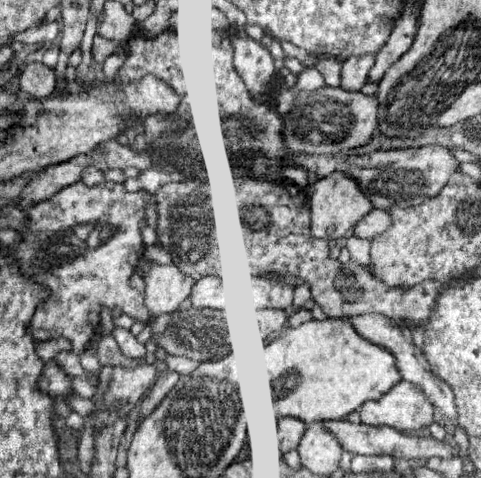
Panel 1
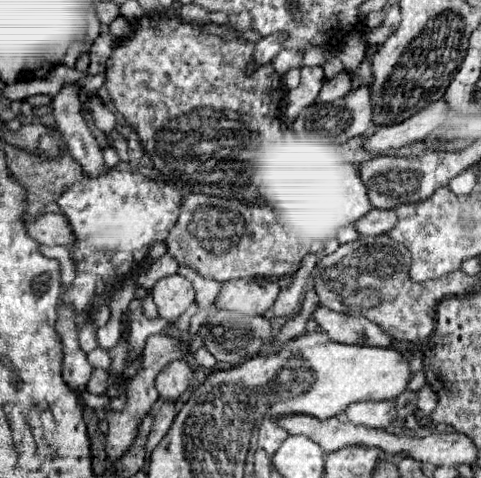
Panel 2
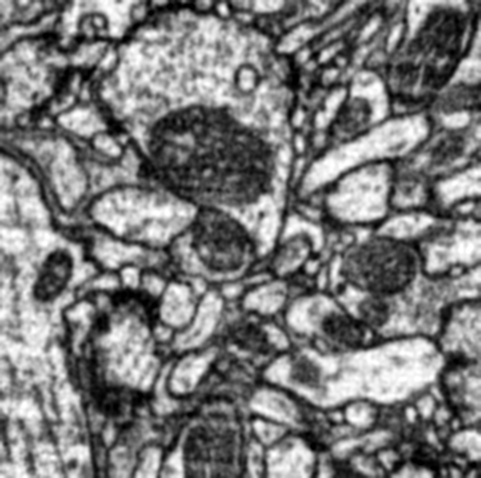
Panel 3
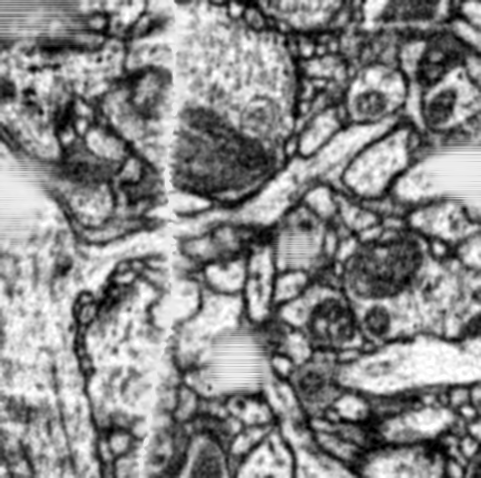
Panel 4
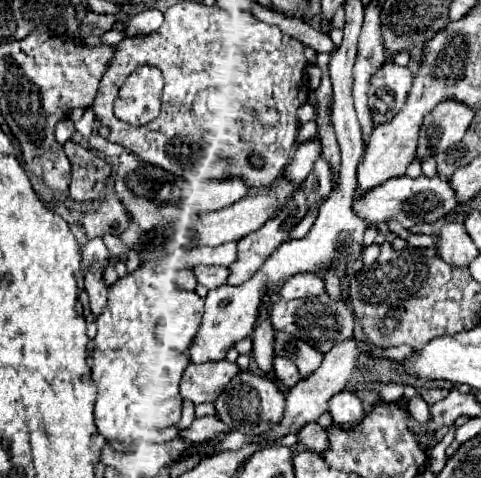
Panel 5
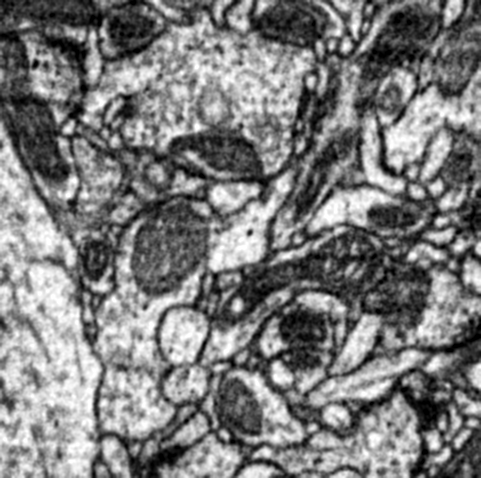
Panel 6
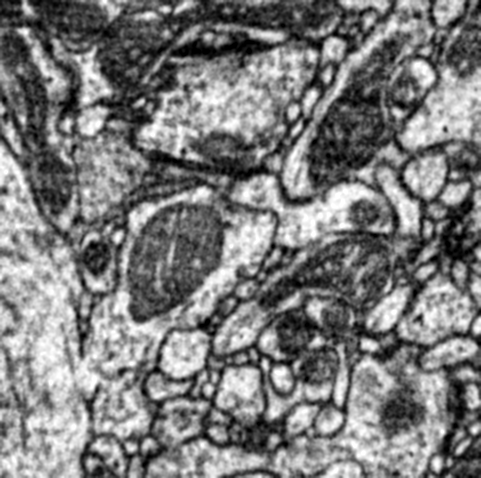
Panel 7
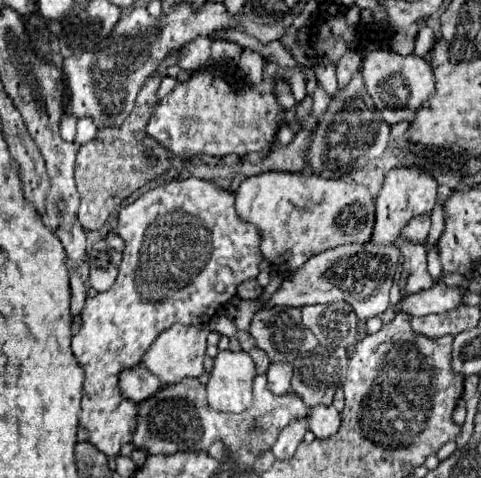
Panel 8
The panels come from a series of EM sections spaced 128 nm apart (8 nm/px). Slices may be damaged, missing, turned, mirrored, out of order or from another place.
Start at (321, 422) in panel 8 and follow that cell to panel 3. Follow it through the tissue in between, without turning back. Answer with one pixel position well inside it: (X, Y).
(362, 416)

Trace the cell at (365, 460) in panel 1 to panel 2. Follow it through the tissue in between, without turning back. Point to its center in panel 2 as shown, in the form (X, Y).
(347, 470)

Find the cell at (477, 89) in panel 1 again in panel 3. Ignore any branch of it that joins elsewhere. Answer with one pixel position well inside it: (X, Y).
(398, 137)

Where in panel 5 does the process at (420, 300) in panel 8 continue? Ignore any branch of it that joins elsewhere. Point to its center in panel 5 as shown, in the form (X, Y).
(310, 398)

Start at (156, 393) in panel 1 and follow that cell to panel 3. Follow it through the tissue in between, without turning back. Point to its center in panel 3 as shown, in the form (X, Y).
(145, 477)

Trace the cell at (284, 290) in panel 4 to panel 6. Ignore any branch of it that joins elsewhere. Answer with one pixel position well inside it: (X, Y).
(320, 301)

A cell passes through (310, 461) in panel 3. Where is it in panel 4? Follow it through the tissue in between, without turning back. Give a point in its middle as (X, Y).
(269, 472)

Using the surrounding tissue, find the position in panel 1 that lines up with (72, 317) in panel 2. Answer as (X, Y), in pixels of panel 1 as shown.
(66, 323)

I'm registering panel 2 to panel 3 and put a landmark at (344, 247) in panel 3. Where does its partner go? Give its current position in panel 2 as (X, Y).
(343, 244)

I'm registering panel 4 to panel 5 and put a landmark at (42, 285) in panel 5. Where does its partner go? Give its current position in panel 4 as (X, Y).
(43, 283)

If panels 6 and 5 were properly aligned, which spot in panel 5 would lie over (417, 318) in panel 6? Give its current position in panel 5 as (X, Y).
(418, 312)

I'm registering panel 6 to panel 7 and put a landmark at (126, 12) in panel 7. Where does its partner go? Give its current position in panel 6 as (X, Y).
(126, 7)

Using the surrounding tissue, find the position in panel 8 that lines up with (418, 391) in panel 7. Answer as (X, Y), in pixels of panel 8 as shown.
(411, 390)

